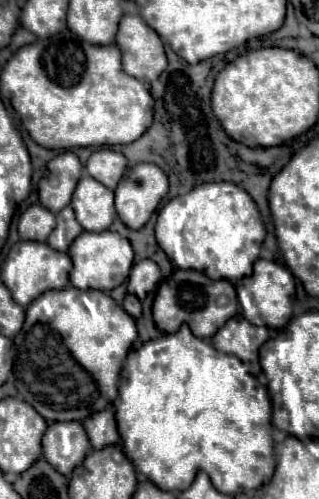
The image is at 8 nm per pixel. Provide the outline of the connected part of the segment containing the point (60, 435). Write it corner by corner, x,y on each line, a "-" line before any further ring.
52,423
46,429
42,447
48,463
62,475
70,475
90,451
90,441
82,423

